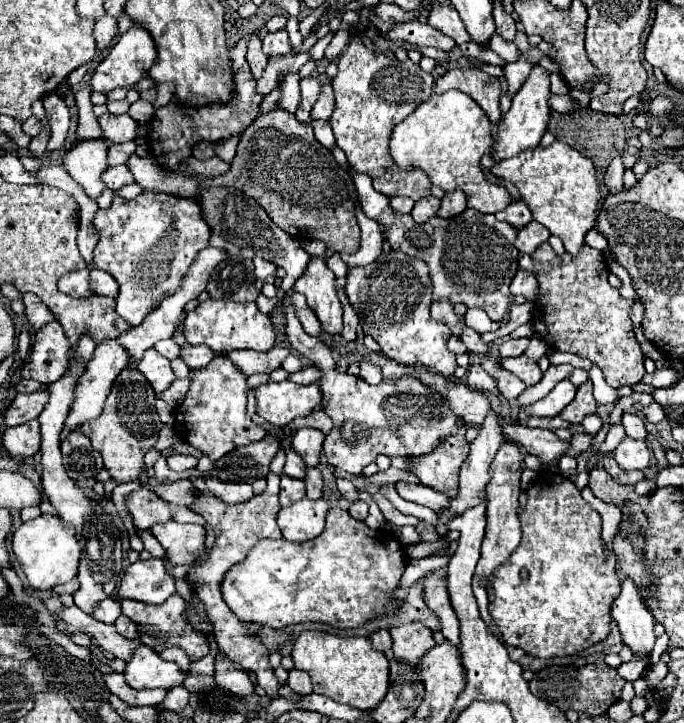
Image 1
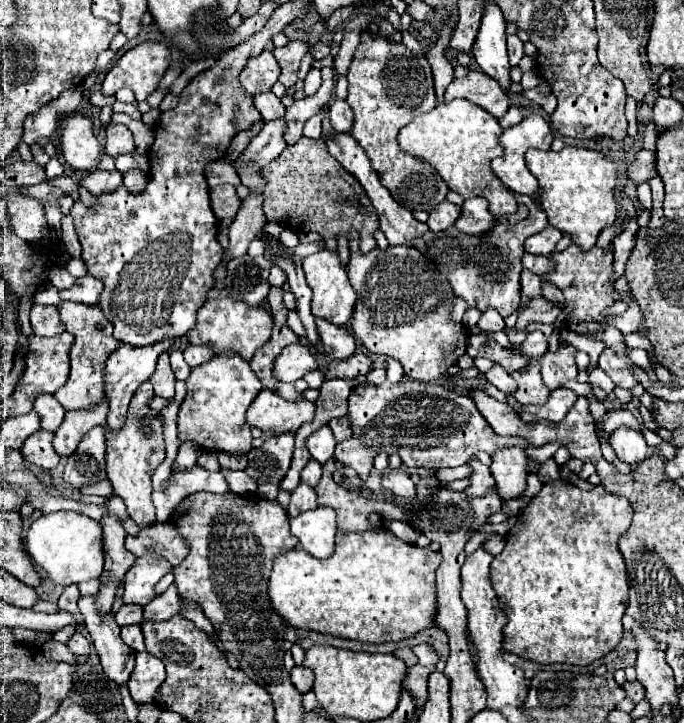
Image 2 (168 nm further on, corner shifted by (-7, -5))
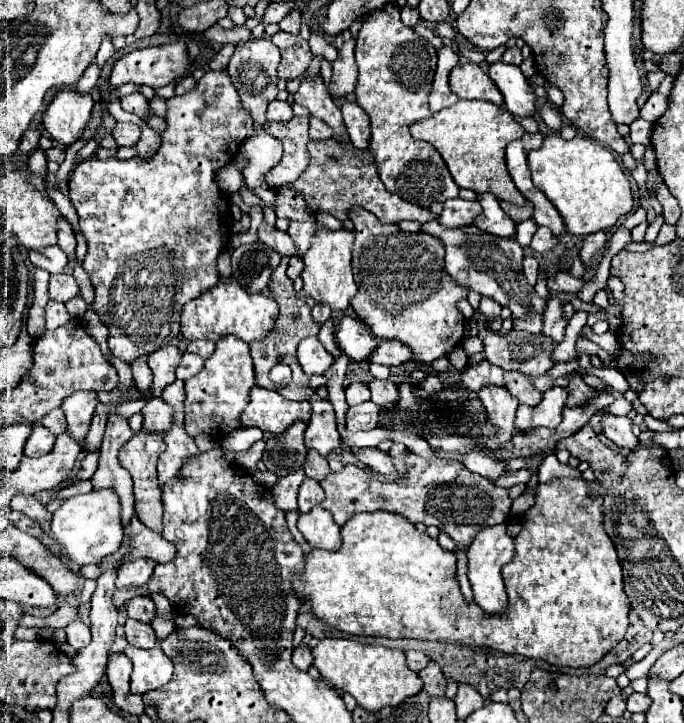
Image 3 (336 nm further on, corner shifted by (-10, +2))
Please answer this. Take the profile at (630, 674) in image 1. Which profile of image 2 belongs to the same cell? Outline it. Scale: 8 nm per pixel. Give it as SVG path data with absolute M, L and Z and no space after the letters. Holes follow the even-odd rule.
M627 682L625 686L625 692L627 692L627 698L631 700L631 702L641 702L643 698L645 698L645 692L643 692L643 686L639 684L639 682Z

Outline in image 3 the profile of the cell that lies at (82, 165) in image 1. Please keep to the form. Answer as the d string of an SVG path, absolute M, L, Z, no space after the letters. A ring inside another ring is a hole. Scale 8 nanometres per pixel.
M72 89L60 91L44 113L44 127L62 145L72 145L84 133L92 115L92 97Z

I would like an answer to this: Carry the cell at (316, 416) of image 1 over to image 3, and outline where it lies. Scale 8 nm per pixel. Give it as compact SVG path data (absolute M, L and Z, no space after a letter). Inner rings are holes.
M364 401L360 405L352 405L346 413L348 431L370 431L376 425L378 425L378 405L374 401Z

